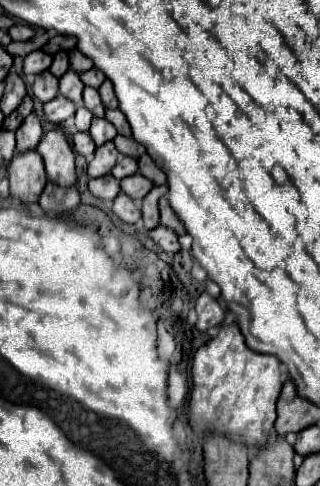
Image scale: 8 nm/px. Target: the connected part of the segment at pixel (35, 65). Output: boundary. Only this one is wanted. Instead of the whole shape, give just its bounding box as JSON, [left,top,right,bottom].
[23,50,53,74]

